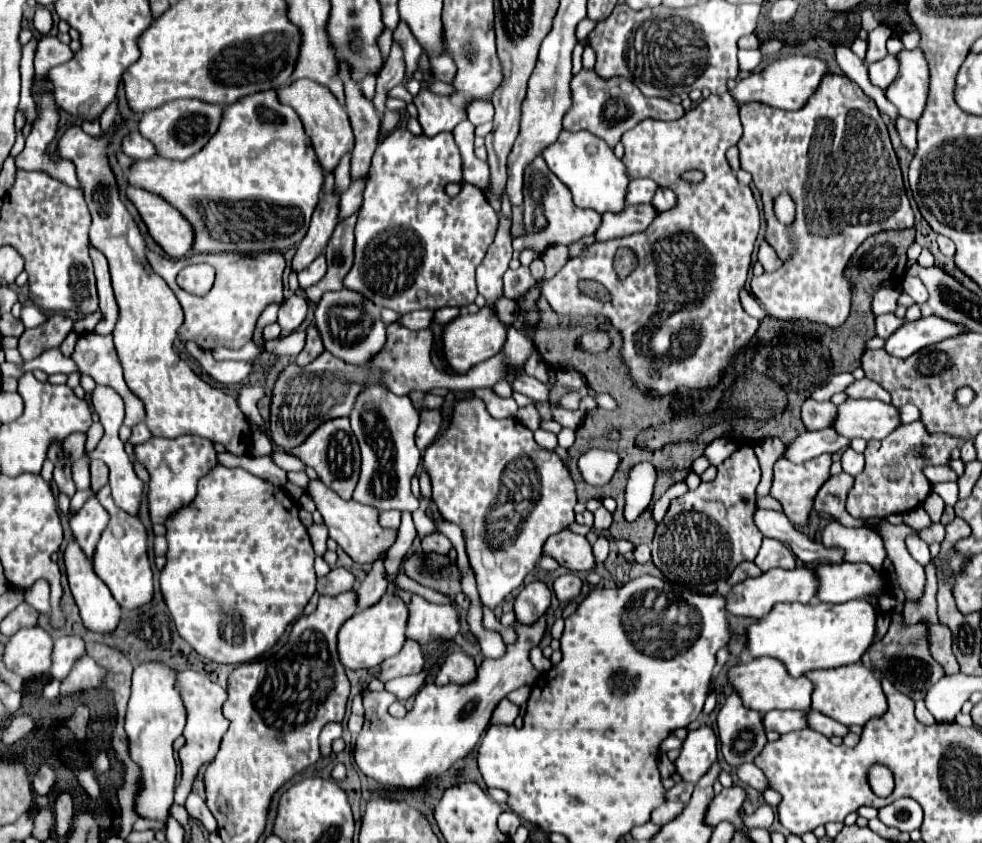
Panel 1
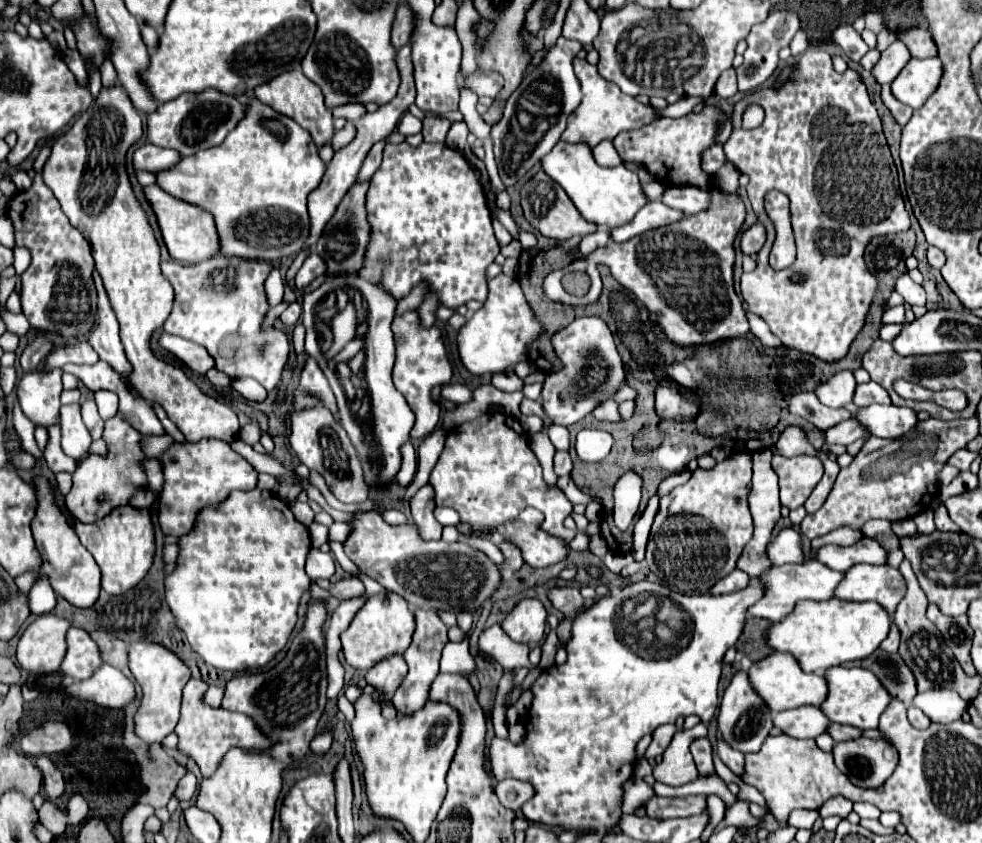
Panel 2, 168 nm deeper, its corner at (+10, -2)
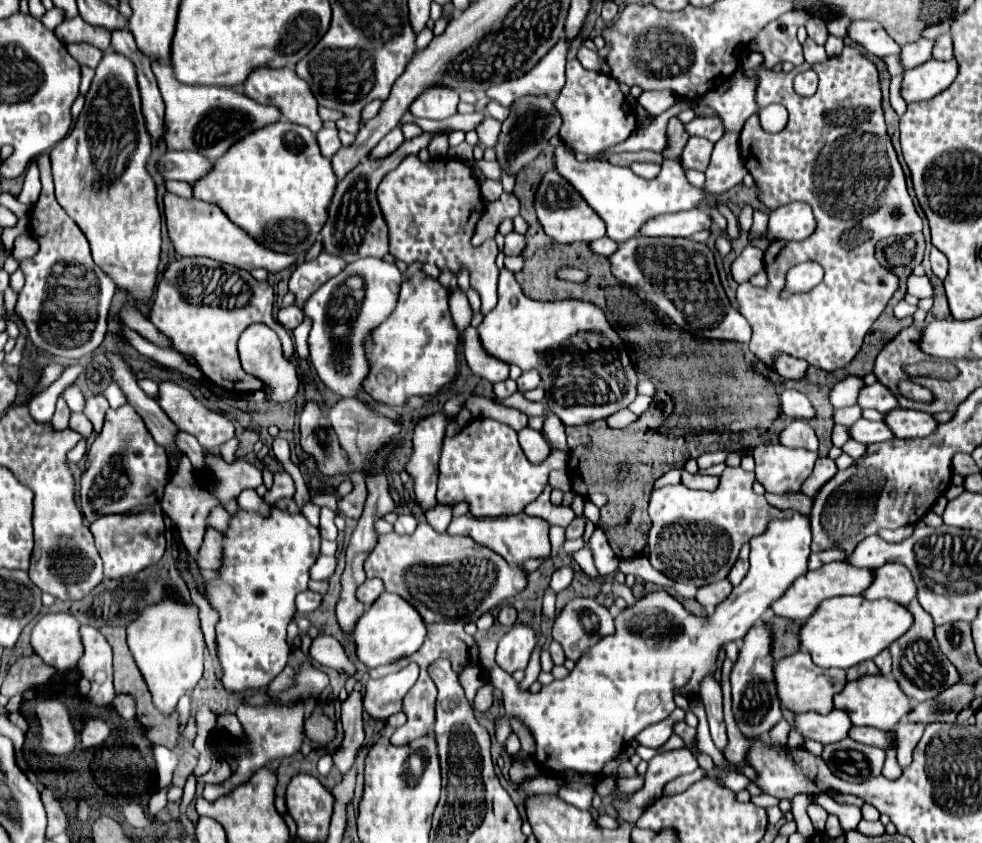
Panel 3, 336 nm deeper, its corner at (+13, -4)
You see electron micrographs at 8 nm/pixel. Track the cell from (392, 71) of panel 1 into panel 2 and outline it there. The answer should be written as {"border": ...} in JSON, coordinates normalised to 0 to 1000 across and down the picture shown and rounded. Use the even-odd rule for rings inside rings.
{"border":[[[410,6],[410,8],[406,8],[400,34],[398,34],[398,53],[402,56],[402,60],[406,60],[410,53],[416,51],[419,37],[421,37],[421,18],[419,18],[416,8]]]}

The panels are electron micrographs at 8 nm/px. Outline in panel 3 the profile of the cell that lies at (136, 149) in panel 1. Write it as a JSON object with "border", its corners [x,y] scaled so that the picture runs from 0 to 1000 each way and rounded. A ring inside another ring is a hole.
{"border":[[[173,179],[163,189],[163,205],[167,212],[198,217],[214,203],[216,191],[198,179]]]}

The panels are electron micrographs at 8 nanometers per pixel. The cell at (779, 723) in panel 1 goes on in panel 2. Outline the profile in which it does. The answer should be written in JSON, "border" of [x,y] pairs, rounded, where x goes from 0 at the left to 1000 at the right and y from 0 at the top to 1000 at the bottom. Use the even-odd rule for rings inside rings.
{"border":[[[818,836],[805,843],[789,846],[787,858],[791,865],[810,877],[824,877],[840,870],[844,853],[830,836]]]}

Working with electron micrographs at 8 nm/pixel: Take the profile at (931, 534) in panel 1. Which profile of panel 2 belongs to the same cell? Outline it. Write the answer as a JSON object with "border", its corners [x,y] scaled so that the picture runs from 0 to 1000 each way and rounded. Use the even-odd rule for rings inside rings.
{"border":[[[942,604],[938,609],[934,609],[930,613],[932,623],[934,623],[934,630],[936,632],[946,632],[946,630],[952,630],[952,620],[950,620],[950,606],[948,604]]]}

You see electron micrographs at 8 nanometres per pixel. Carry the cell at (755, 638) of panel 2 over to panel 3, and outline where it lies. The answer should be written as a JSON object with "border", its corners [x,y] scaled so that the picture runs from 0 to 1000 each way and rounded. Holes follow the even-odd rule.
{"border":[[[786,732],[784,741],[788,746],[788,767],[786,767],[786,779],[792,784],[794,779],[807,777],[815,770],[815,739],[802,737],[800,732]]]}

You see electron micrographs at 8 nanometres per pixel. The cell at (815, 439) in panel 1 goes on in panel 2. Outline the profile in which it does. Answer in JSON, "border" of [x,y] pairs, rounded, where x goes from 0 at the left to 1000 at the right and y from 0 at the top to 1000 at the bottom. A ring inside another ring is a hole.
{"border":[[[863,497],[846,509],[842,509],[840,514],[840,526],[842,528],[850,528],[850,526],[856,526],[856,528],[865,528],[877,518],[883,518],[881,509],[871,499],[871,497]]]}

